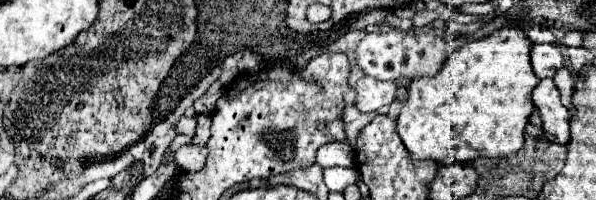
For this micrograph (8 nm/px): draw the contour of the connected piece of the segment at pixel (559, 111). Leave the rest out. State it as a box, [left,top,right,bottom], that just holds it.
[533,78,569,142]

